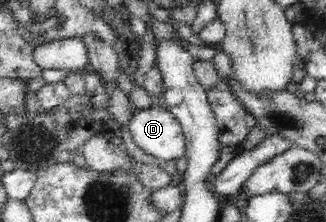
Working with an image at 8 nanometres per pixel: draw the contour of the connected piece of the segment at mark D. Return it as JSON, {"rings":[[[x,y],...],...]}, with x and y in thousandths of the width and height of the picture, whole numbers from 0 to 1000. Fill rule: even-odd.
{"rings":[[[494,477],[423,495],[393,572],[408,635],[448,694],[503,725],[543,721],[567,698],[574,662],[561,581],[540,527]]]}

